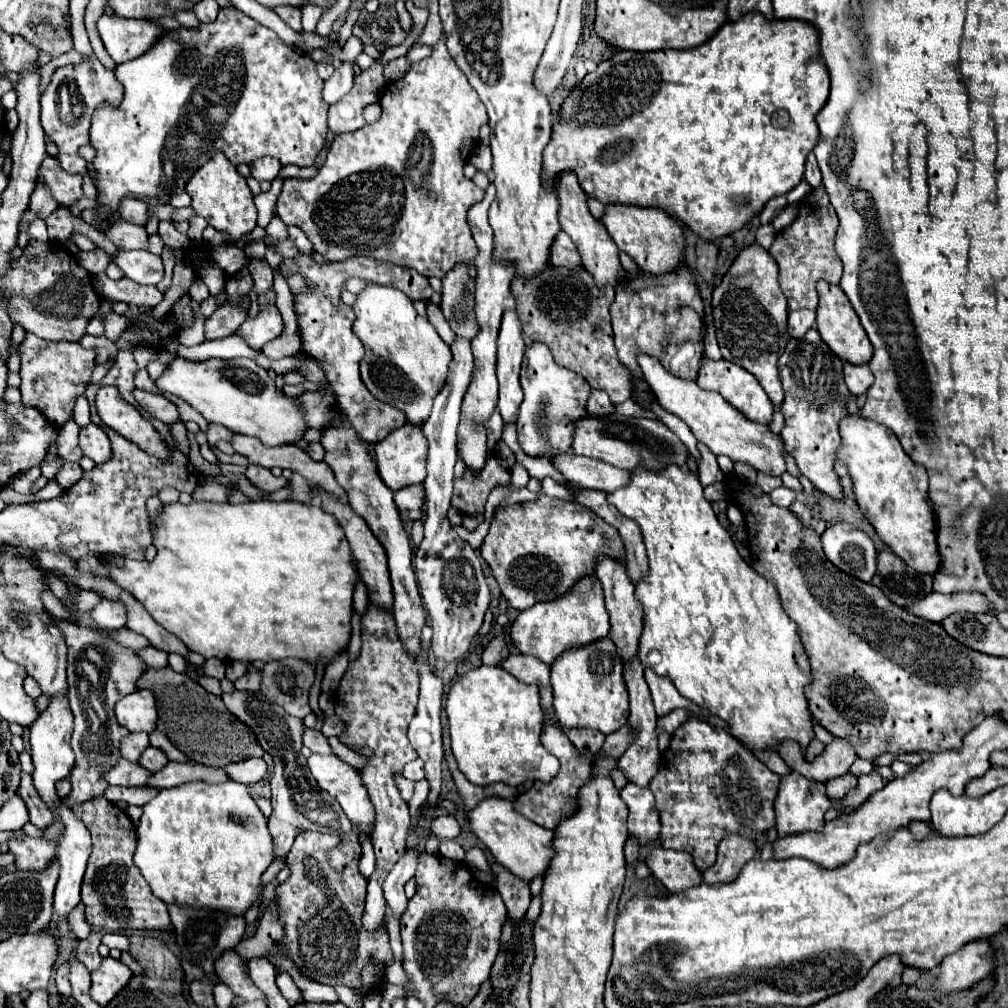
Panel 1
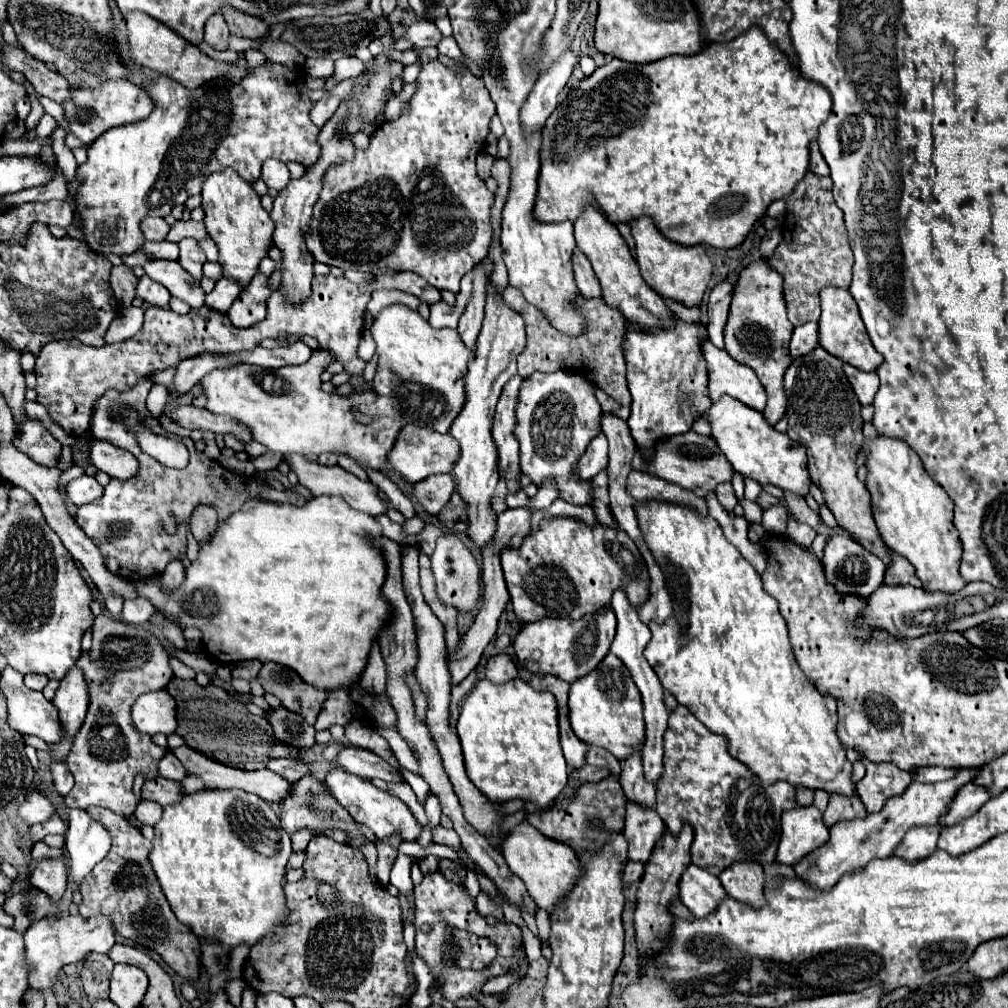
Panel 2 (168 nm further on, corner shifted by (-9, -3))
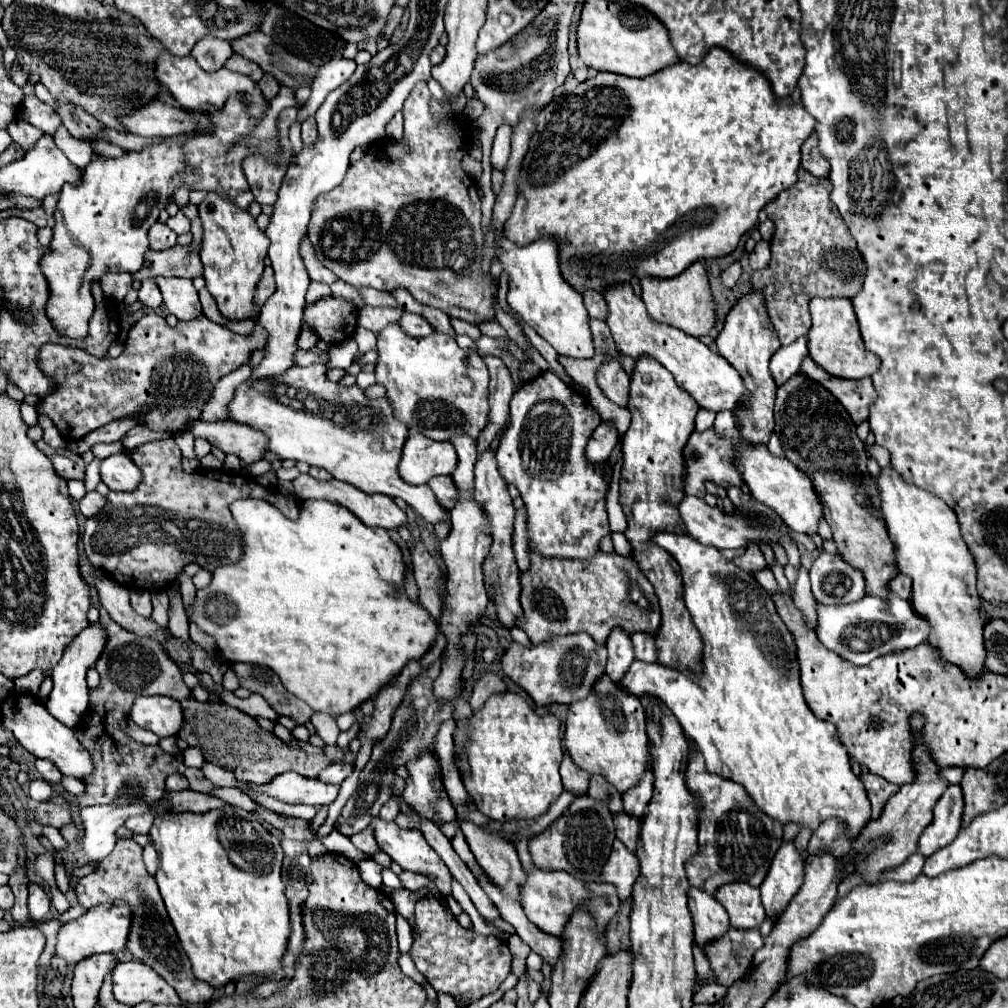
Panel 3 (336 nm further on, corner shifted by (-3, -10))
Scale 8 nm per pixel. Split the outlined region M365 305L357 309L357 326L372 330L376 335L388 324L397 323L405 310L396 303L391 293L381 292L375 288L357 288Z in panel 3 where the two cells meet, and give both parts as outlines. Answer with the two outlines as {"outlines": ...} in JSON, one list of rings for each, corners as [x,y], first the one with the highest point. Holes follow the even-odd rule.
{"outlines":[[[[363,287],[357,288],[357,291],[361,294],[361,298],[365,304],[370,306],[389,306],[390,308],[396,308],[398,303],[391,293],[381,292],[381,290],[375,290],[375,288]]],[[[365,304],[361,309],[357,309],[357,326],[372,330],[376,335],[384,330],[388,324],[397,323],[399,318],[402,318],[402,310],[399,306],[390,308],[389,306],[370,306]]]]}

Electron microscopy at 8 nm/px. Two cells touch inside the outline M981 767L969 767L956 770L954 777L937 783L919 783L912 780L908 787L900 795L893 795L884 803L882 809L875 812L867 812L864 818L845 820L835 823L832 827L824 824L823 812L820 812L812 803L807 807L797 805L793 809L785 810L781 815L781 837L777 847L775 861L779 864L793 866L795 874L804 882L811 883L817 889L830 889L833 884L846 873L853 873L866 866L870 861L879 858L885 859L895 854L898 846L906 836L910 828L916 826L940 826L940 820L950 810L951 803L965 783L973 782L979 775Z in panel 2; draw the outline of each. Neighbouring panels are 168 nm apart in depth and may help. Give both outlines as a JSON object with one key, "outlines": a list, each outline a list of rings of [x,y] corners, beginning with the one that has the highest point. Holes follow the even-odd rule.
{"outlines":[[[[982,766],[962,768],[956,770],[954,777],[937,783],[919,783],[912,780],[903,793],[888,798],[879,811],[867,812],[864,818],[835,823],[829,827],[828,841],[794,864],[796,876],[817,889],[828,890],[841,879],[842,875],[862,869],[876,858],[890,857],[895,854],[910,828],[940,826],[940,820],[950,810],[956,792],[965,783],[973,782],[981,769]]],[[[814,803],[785,810],[781,815],[781,830],[775,861],[788,866],[794,866],[829,839],[829,827],[824,824],[823,812]]]]}

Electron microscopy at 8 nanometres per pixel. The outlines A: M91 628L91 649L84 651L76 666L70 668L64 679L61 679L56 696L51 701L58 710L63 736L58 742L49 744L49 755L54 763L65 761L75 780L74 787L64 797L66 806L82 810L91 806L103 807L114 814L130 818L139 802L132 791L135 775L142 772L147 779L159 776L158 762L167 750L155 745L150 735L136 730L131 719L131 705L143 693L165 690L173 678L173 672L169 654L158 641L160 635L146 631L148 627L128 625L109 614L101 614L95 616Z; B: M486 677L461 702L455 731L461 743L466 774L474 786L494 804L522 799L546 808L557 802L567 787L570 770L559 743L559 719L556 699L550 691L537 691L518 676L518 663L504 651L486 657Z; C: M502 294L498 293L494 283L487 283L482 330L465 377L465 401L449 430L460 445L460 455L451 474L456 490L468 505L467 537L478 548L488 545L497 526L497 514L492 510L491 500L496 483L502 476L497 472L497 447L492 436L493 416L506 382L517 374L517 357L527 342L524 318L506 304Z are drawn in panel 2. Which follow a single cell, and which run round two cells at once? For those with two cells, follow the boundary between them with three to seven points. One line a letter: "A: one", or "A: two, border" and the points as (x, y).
A: two, border (76, 666), (81, 670), (86, 683), (88, 704), (83, 722), (74, 736), (65, 760)
B: two, border (486, 678), (496, 683), (516, 678)
C: one

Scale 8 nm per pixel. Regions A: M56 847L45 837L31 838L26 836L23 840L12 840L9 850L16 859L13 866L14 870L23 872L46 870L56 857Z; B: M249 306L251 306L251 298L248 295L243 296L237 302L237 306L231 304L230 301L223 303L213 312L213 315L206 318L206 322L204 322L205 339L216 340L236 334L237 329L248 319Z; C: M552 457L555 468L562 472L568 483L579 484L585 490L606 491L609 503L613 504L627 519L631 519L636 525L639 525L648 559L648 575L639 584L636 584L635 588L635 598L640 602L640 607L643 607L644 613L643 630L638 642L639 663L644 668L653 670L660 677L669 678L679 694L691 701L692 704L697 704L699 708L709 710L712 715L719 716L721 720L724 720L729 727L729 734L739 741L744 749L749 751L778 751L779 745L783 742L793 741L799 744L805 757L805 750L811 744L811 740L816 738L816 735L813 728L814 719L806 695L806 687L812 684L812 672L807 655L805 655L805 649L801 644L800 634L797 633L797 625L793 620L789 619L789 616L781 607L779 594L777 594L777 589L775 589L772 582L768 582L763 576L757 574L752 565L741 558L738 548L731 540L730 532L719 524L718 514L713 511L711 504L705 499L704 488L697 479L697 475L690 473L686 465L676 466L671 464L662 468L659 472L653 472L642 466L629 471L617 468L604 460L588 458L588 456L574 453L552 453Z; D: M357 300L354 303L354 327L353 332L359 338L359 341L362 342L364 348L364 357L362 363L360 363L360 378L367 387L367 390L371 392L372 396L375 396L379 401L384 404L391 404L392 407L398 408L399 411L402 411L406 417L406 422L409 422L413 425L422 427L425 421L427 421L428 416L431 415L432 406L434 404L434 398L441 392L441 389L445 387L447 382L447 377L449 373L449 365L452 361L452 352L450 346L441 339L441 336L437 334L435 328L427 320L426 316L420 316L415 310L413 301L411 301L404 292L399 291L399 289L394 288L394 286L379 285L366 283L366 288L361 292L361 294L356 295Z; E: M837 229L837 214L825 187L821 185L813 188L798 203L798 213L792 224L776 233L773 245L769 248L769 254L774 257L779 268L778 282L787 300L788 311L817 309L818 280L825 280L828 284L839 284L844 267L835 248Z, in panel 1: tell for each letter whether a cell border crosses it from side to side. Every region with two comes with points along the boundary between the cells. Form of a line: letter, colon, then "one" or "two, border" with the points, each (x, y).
A: one
B: one
C: two, border (631, 471), (630, 477), (624, 485), (608, 493)
D: one
E: one

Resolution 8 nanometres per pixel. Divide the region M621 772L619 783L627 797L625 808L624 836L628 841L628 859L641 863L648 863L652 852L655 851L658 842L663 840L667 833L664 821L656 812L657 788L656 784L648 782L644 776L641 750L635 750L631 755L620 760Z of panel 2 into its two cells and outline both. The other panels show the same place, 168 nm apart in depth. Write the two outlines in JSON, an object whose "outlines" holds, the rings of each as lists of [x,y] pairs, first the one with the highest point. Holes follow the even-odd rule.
{"outlines":[[[[635,750],[628,758],[620,760],[620,765],[619,783],[627,797],[627,802],[633,801],[645,807],[655,808],[657,788],[656,784],[645,779],[641,750]]],[[[633,801],[627,802],[625,808],[624,836],[628,841],[628,859],[648,863],[658,842],[667,833],[664,821],[656,808],[645,807]]]]}

